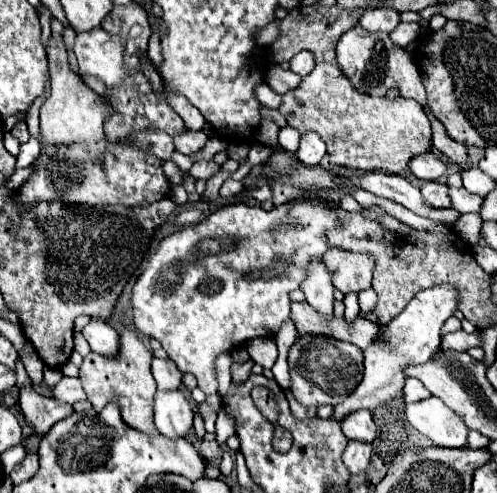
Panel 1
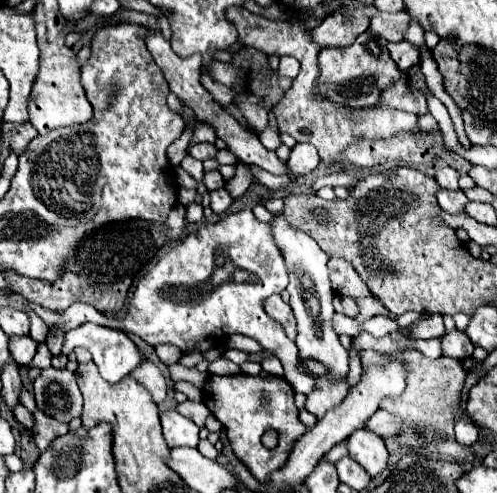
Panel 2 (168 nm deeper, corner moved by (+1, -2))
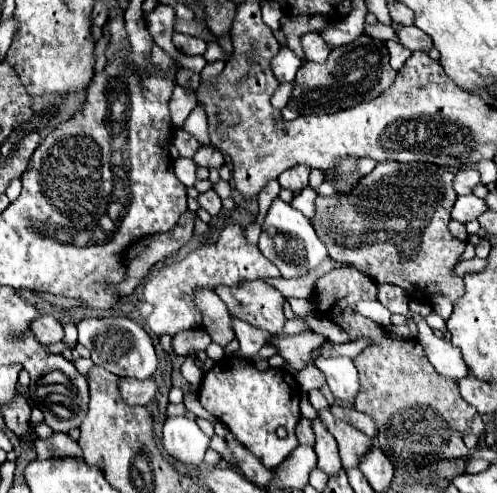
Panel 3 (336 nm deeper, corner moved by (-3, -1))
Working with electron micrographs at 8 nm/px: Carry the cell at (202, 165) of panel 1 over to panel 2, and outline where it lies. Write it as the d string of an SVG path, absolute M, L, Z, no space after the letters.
M215 169L215 171L211 171L211 173L205 173L203 183L205 183L205 187L207 187L209 191L213 191L213 189L221 189L221 187L225 185L225 179L223 179L221 173Z

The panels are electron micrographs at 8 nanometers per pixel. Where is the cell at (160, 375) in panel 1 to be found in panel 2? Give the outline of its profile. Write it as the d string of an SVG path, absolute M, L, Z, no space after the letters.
M143 361L133 373L131 377L135 381L139 381L153 397L155 403L161 403L167 395L167 385L165 385L165 379L161 375L161 371L151 363L151 361Z

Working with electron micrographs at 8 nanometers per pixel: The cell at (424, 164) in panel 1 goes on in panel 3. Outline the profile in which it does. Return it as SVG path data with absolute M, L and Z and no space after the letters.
M467 168L467 170L459 170L455 174L455 180L453 180L453 188L457 194L471 194L473 186L479 184L479 172L475 168Z

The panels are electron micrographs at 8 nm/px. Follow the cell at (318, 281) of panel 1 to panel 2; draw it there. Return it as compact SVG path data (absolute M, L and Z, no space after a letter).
M275 215L271 219L273 239L285 257L285 267L289 273L287 291L291 295L291 309L297 319L297 347L301 359L315 359L329 371L329 381L339 381L349 373L349 353L339 343L337 333L331 327L333 317L333 291L329 285L329 271L327 271L327 253L301 229L293 227L283 215Z

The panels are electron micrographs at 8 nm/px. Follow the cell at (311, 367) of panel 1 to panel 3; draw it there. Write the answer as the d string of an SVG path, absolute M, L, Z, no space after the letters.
M329 408L319 410L317 414L319 414L321 422L325 424L325 428L329 430L329 434L333 434L333 438L337 440L339 456L343 460L343 466L349 466L349 468L357 466L359 456L369 450L373 440L369 440L369 436L365 436L363 432L353 428L349 422L335 418Z

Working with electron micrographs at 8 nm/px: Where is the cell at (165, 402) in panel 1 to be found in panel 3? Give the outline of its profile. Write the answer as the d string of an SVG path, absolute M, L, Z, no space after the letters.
M185 416L167 418L163 426L163 446L173 458L189 466L199 466L209 448L209 436L199 430L195 420Z

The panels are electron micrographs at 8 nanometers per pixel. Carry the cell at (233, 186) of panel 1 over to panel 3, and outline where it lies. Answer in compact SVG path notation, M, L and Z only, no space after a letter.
M209 190L209 192L205 192L205 194L199 194L197 202L199 202L199 206L205 208L211 216L217 216L219 210L221 210L221 198L217 196L215 190Z

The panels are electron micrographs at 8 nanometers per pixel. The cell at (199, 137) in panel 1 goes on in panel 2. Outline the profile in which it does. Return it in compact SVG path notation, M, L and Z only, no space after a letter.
M197 143L197 145L191 145L191 147L189 147L189 153L191 153L195 159L205 161L205 159L213 159L215 153L217 153L217 149L215 149L215 145L211 145L211 143Z

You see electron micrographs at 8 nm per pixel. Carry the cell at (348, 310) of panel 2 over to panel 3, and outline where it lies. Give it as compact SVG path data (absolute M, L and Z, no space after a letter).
M377 300L375 302L357 302L355 312L359 312L361 316L371 318L375 324L379 324L383 328L389 328L391 326L391 322L389 322L391 312L381 302L377 302Z

